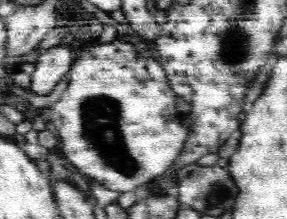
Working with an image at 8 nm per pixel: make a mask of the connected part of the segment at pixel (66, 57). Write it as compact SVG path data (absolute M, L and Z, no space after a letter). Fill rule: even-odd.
M68 41L42 51L31 75L30 88L36 95L48 95L68 73L72 65L72 49Z

